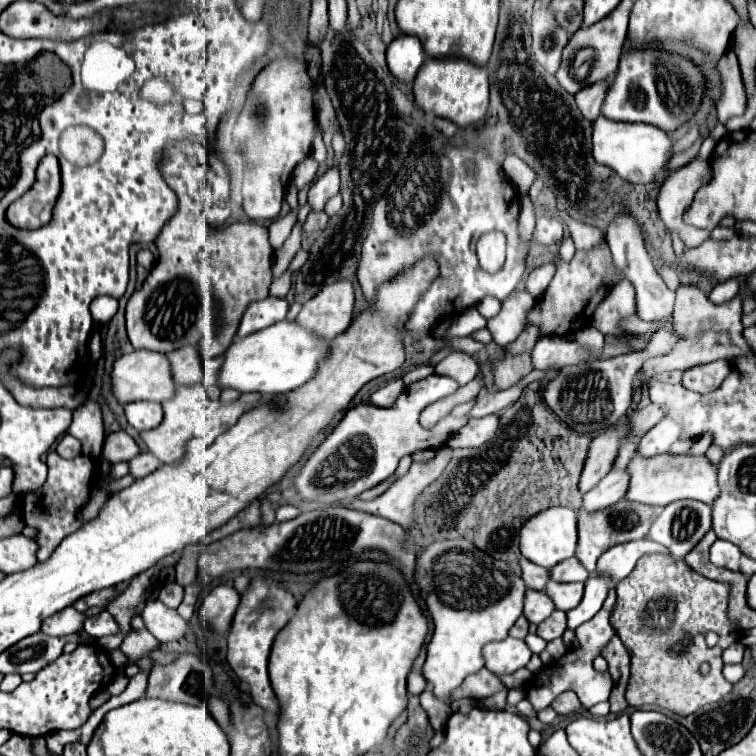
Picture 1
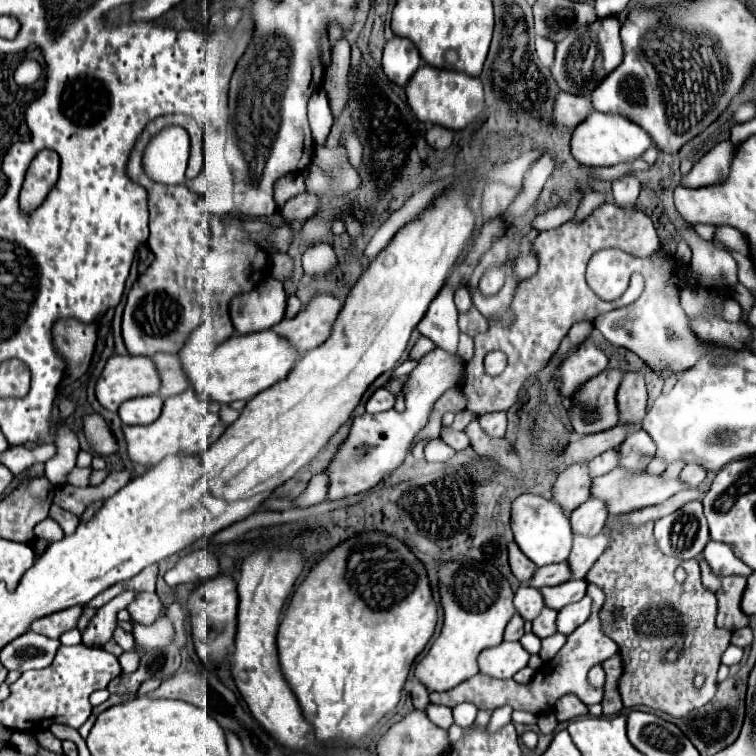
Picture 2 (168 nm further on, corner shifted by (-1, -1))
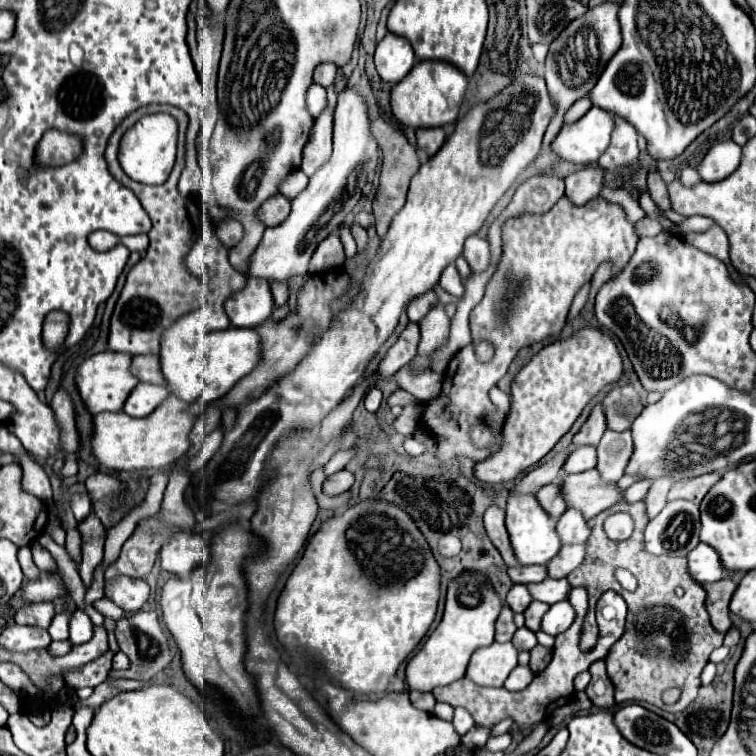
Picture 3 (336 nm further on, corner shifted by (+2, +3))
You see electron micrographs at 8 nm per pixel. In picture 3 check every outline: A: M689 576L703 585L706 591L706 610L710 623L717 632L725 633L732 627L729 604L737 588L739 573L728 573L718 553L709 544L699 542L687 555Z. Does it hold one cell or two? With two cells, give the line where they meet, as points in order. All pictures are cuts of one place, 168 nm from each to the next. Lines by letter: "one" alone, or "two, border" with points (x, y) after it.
A: two, border (737, 581), (729, 577), (722, 577), (703, 585)

